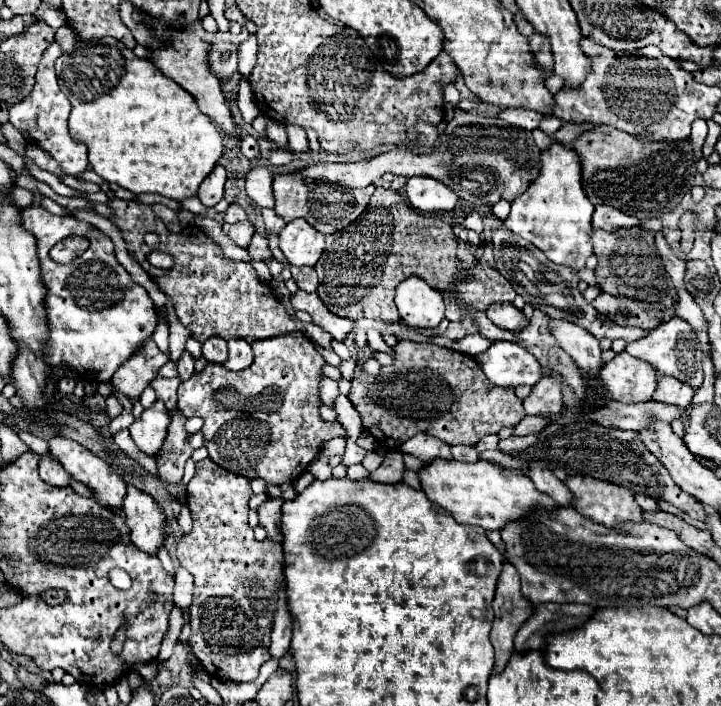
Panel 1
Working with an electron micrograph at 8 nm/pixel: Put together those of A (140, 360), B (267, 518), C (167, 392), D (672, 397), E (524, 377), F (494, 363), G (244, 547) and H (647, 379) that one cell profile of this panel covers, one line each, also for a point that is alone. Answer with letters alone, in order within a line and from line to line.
A
B
C
D
E F
G
H

